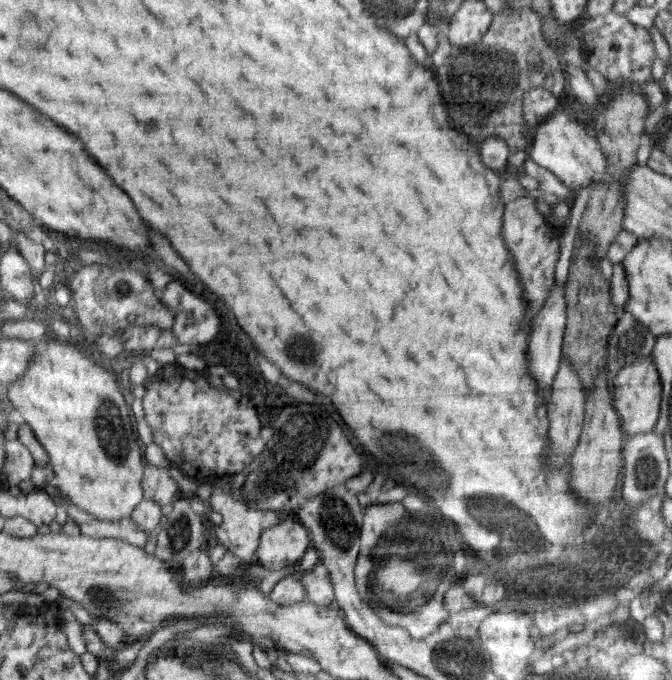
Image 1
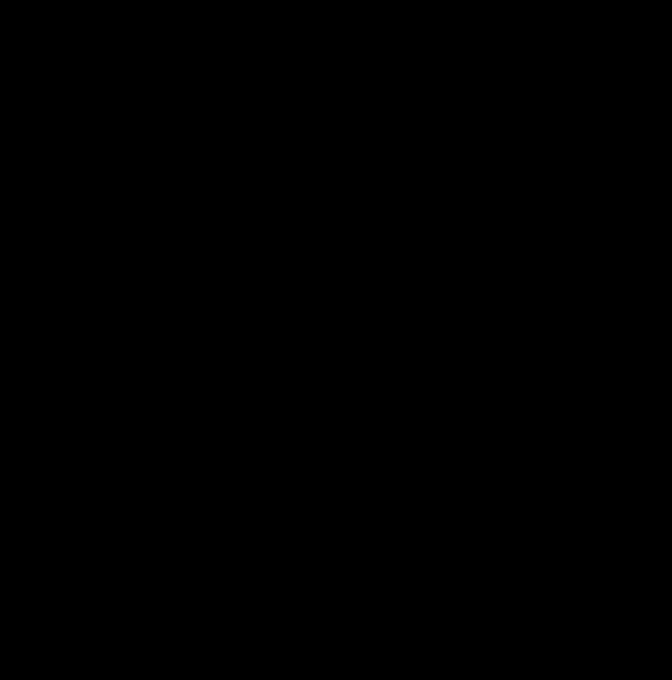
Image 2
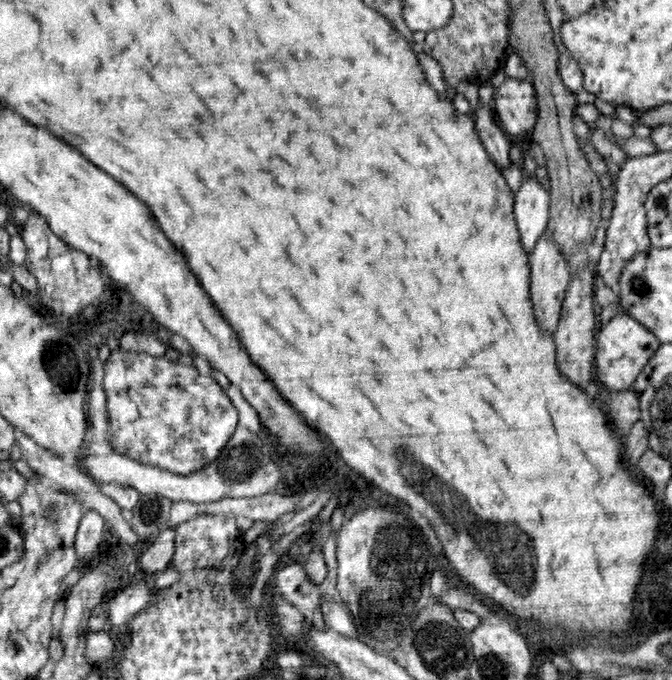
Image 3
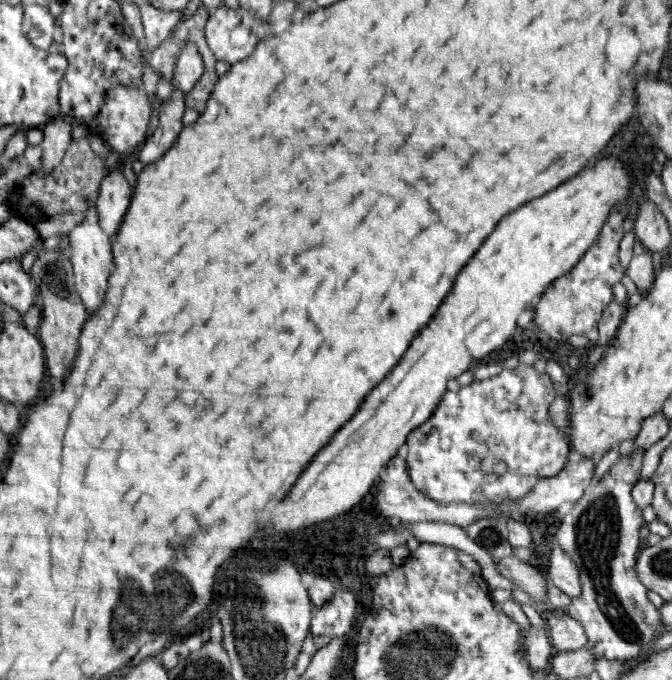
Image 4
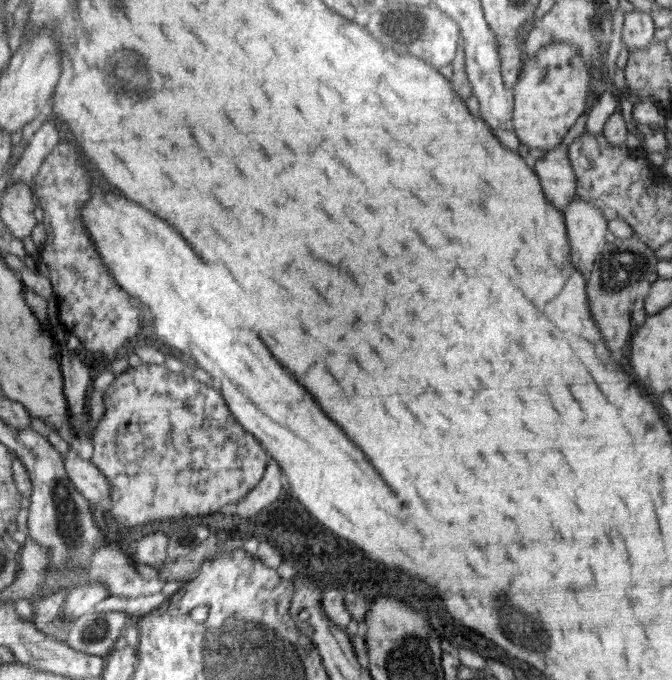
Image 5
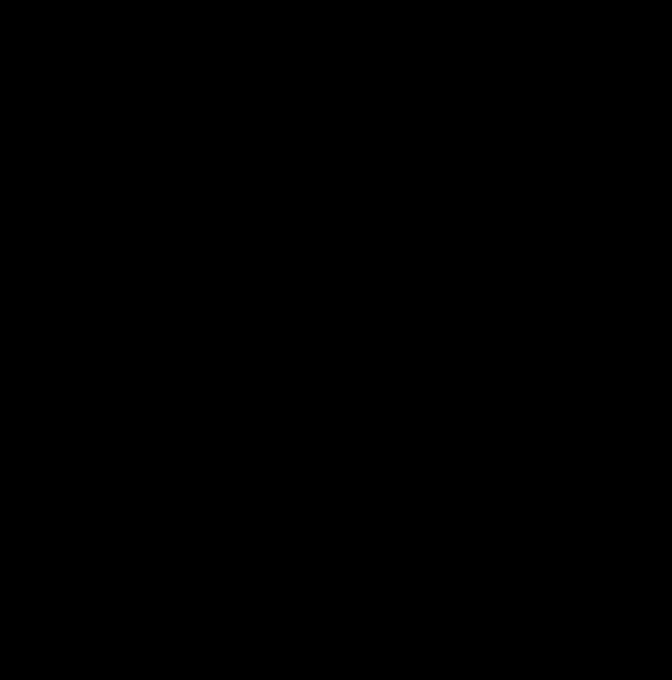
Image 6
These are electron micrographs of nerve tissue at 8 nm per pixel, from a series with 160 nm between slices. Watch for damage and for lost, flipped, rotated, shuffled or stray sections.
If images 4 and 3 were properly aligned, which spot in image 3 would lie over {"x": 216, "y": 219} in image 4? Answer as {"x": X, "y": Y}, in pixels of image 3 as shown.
{"x": 427, "y": 196}

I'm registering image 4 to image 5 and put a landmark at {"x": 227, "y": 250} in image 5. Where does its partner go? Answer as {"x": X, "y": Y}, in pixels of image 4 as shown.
{"x": 444, "y": 250}

